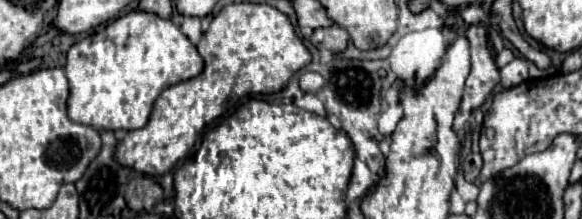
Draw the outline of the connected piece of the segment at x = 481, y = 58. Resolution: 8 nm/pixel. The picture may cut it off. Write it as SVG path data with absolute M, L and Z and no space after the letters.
M471 25L465 31L471 43L471 73L465 83L465 95L461 101L461 111L477 109L499 83L499 69L489 49L487 29L483 25Z

